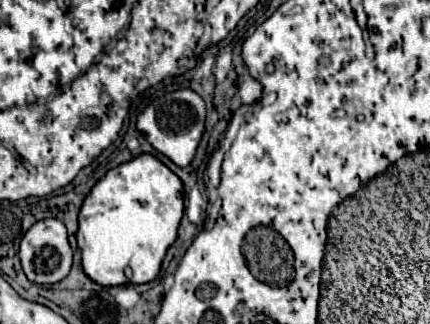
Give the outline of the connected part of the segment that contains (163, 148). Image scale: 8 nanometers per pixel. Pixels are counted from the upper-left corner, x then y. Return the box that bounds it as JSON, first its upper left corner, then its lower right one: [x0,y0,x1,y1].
[136,88,206,166]

